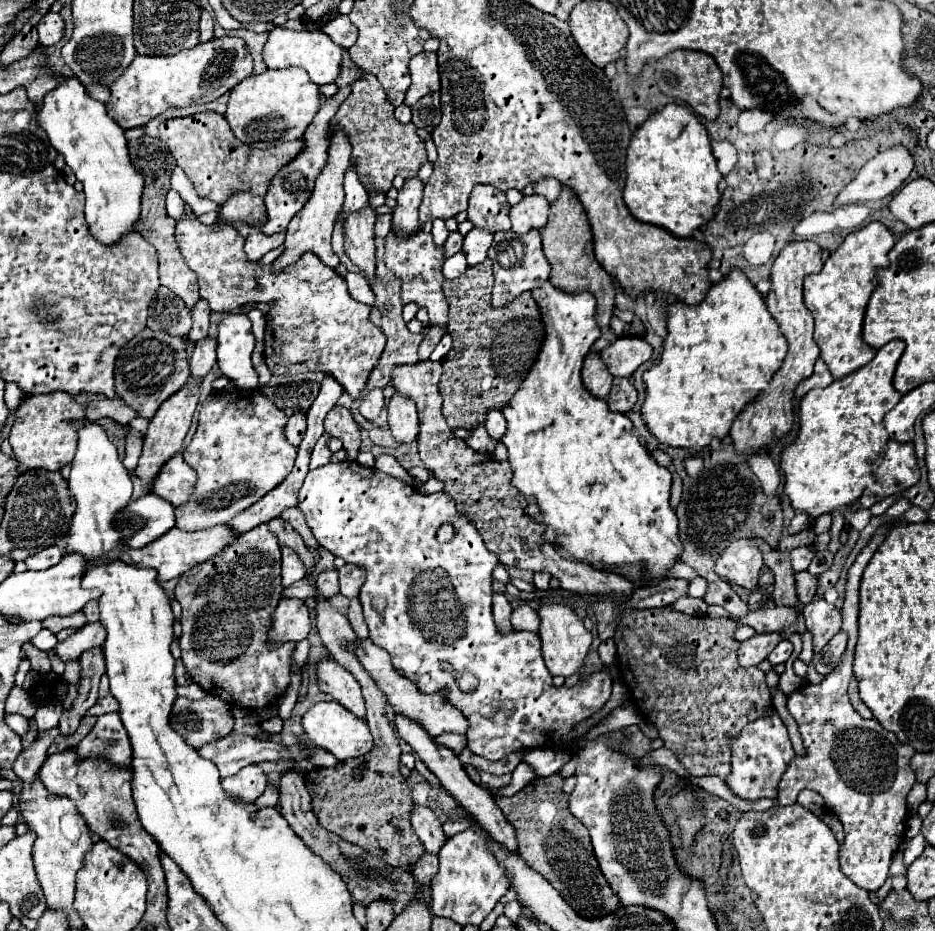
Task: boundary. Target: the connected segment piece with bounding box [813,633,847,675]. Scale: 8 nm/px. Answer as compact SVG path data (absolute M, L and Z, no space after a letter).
M837 633L819 653L813 655L813 665L821 675L827 675L831 669L837 667L843 651L847 645L847 633Z

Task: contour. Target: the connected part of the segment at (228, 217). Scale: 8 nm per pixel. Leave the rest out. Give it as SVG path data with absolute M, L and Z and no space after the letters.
M235 193L221 207L215 227L225 225L225 223L235 223L235 221L245 221L251 227L263 217L267 217L267 213L265 213L265 205L261 197L251 195L251 193Z

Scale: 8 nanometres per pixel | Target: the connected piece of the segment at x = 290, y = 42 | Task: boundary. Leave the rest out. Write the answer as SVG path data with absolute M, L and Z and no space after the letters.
M275 27L269 33L269 41L265 43L263 59L269 69L285 69L293 65L303 67L315 85L327 85L333 83L339 75L343 51L345 49L341 45L335 45L323 31L289 31L283 27Z

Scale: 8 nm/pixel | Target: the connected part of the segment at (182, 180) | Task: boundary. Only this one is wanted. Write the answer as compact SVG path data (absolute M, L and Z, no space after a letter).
M175 165L173 167L173 173L171 173L171 187L181 195L183 201L187 201L193 209L195 209L195 199L197 199L197 193L191 185L191 181L187 179L187 175Z

